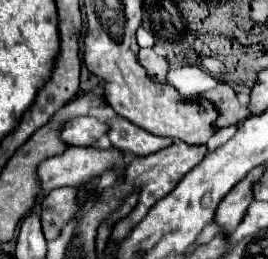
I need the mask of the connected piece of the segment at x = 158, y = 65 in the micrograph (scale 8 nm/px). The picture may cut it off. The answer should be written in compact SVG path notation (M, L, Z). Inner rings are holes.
M142 48L140 54L140 64L148 70L150 78L154 78L156 82L166 82L166 74L168 74L168 60L160 54L156 54L152 48Z

